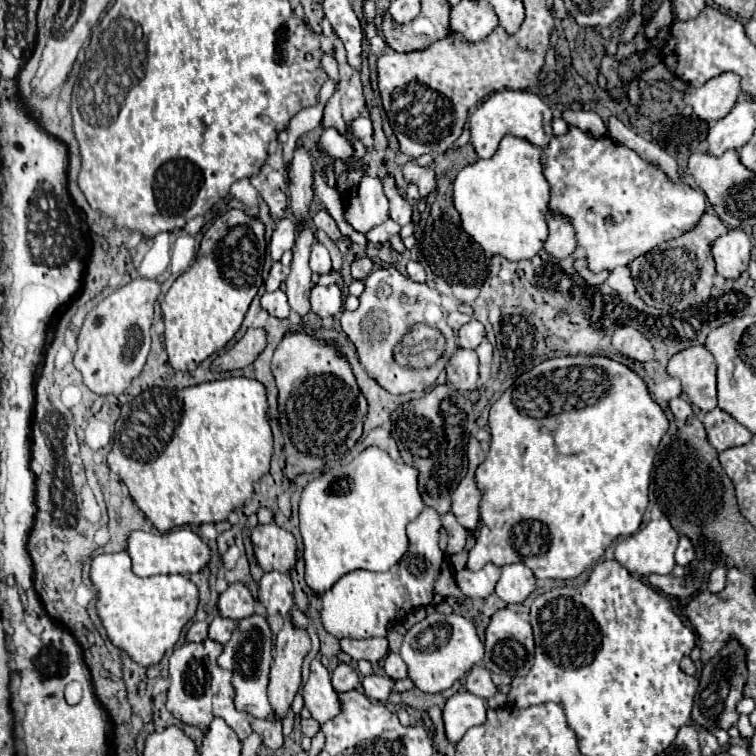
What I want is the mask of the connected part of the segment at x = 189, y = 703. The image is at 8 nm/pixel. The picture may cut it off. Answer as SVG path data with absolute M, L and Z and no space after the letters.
M206 640L200 644L186 642L184 646L174 648L170 656L170 688L166 708L168 712L184 724L196 726L202 732L210 726L210 722L220 716L228 722L228 726L238 734L240 740L246 740L252 732L250 716L234 706L234 686L232 686L232 672L218 666L216 658L222 652L222 644L214 640Z

